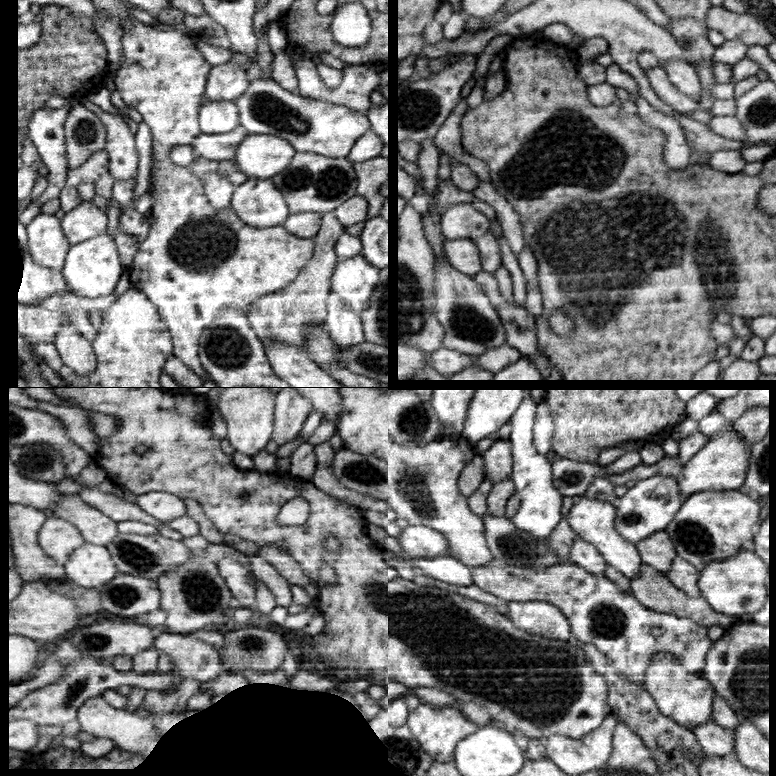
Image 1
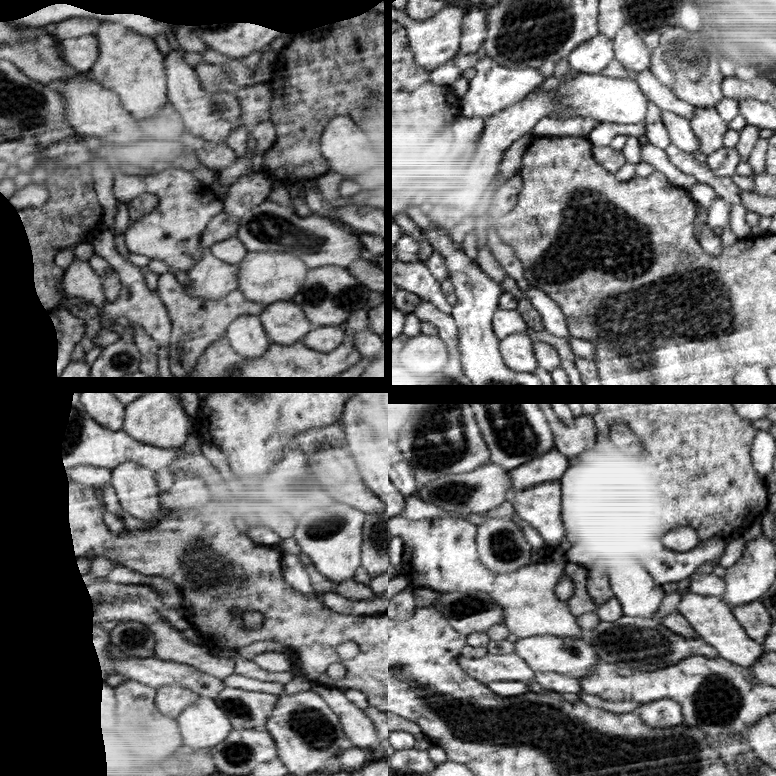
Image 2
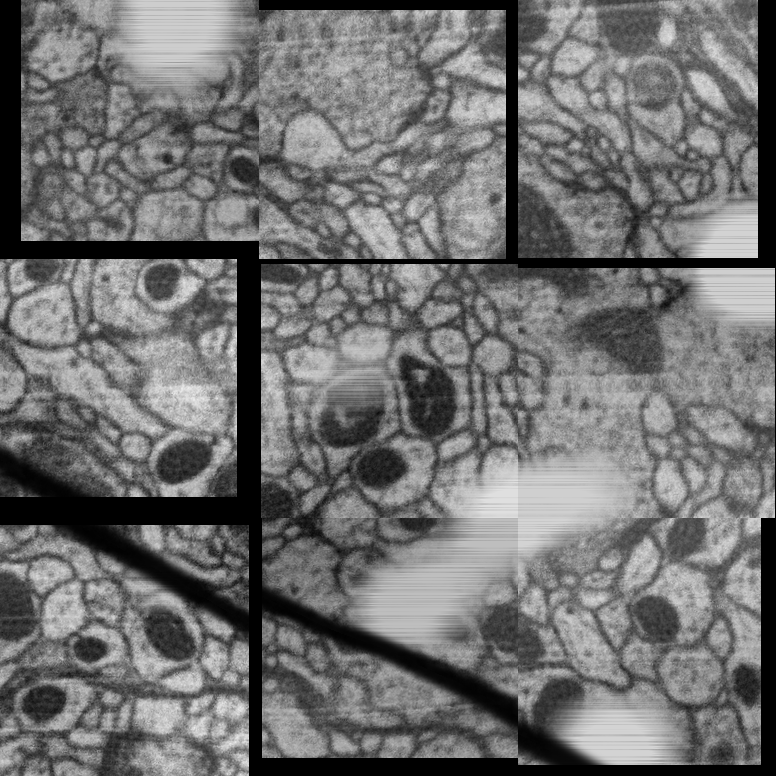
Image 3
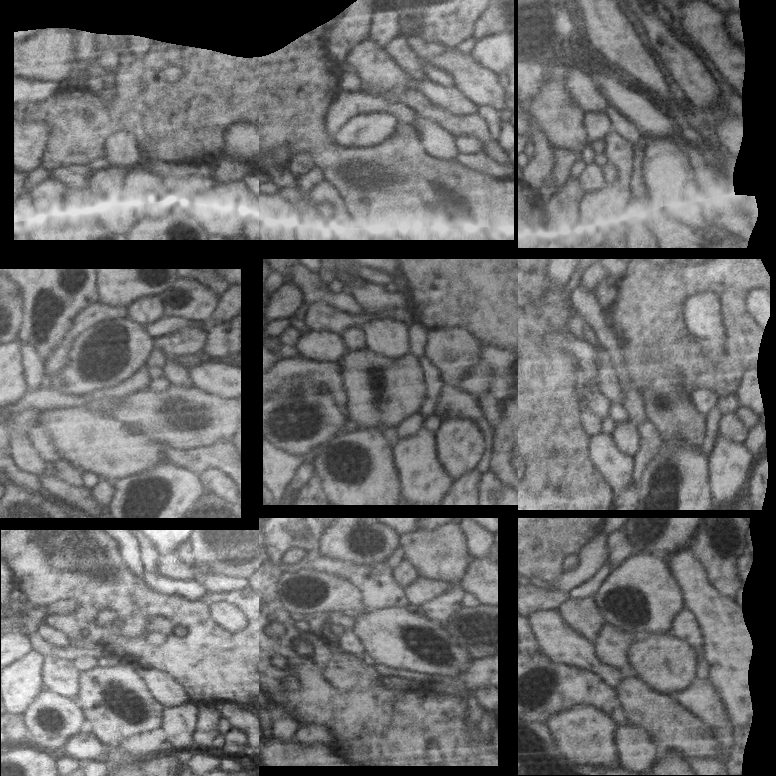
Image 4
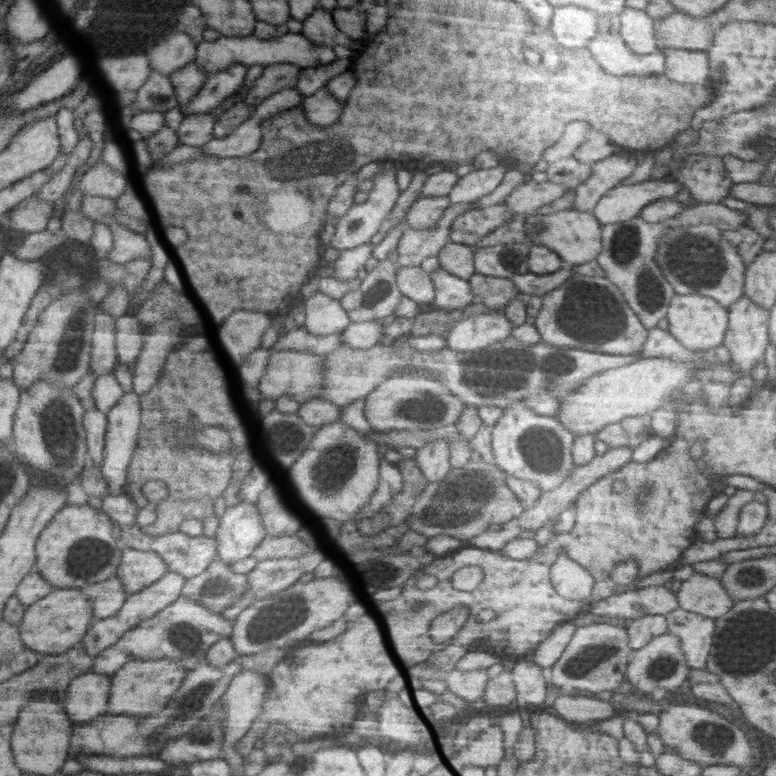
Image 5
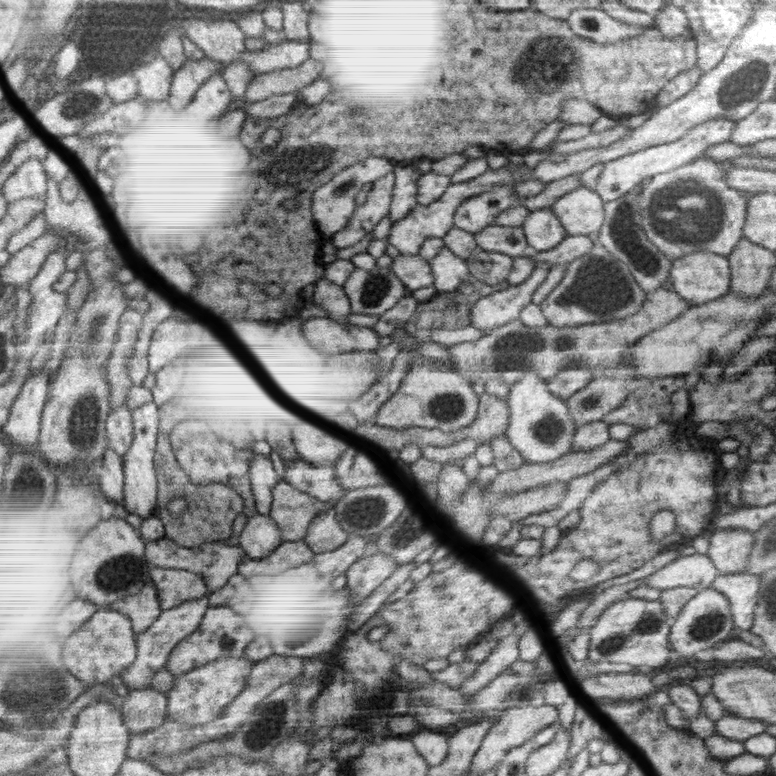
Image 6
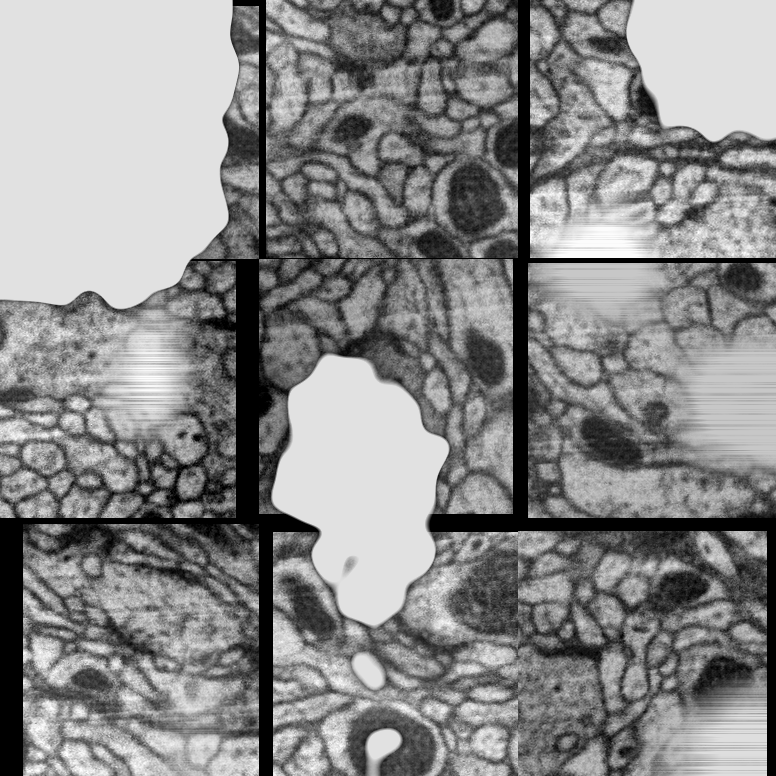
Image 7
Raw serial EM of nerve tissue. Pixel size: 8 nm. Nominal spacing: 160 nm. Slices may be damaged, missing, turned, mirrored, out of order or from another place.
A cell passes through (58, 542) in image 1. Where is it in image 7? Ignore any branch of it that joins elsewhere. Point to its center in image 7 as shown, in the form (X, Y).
(621, 15)

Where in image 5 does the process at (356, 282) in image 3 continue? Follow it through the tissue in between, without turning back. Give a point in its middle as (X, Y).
(424, 212)

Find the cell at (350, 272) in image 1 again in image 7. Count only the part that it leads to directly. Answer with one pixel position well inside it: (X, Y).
(296, 22)

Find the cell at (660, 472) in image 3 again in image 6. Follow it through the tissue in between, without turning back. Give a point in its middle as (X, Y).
(140, 489)

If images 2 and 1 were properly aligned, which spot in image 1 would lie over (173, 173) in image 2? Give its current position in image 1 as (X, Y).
(171, 37)

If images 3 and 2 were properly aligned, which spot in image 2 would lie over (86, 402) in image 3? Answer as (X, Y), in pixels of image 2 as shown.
(215, 486)

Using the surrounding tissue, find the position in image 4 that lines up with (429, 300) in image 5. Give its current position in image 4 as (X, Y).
(277, 319)

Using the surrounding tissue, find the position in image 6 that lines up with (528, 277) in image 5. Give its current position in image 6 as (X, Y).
(529, 254)

